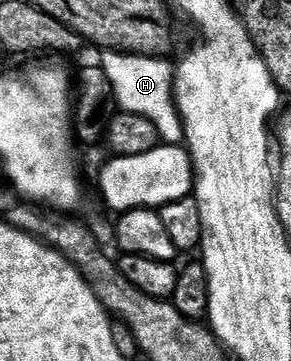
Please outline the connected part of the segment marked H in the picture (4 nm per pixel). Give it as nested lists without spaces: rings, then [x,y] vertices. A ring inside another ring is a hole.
[[[107,51],[102,55],[104,56],[101,58],[103,74],[111,84],[111,92],[117,96],[117,101],[119,97],[118,108],[122,112],[147,117],[160,127],[180,124],[179,110],[175,108],[173,96],[172,66],[167,66],[158,56],[145,57],[118,51]]]

